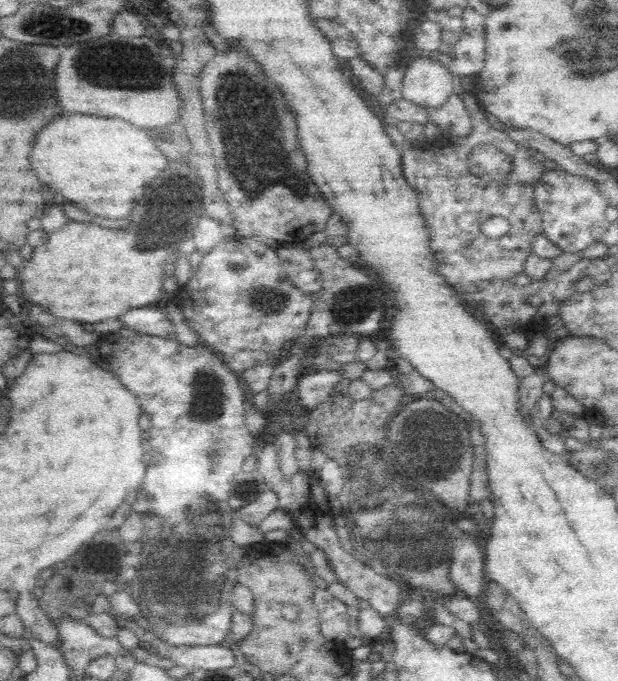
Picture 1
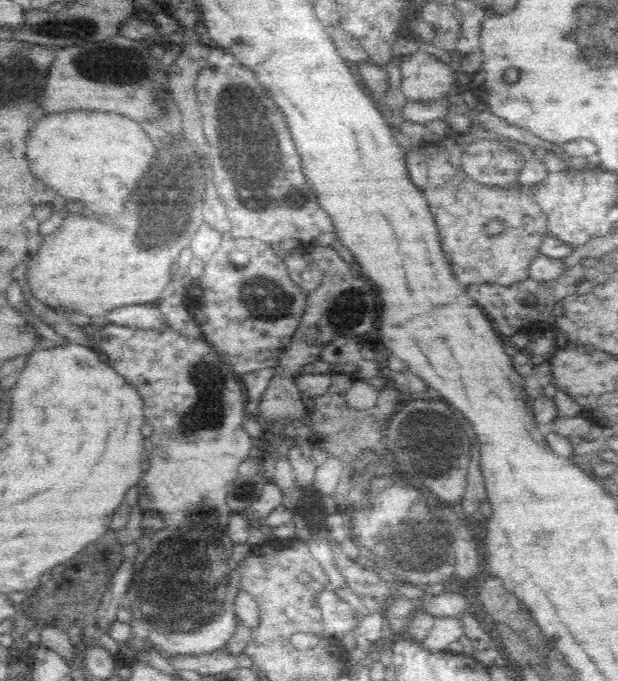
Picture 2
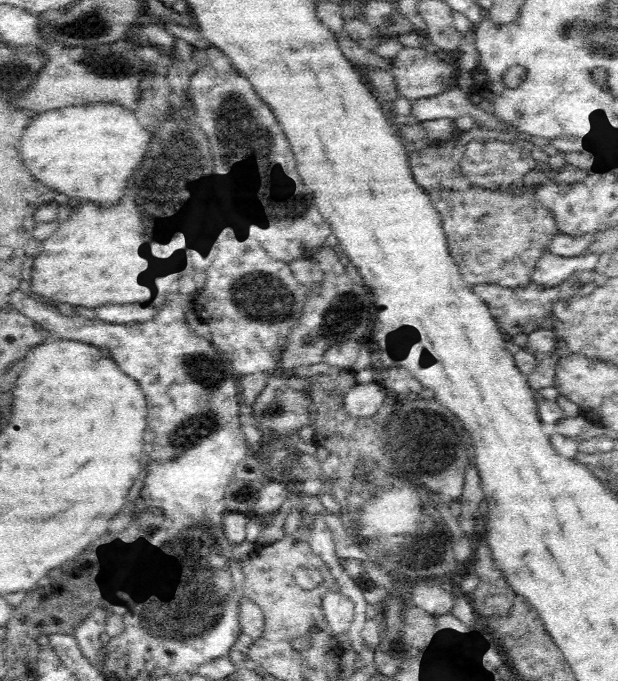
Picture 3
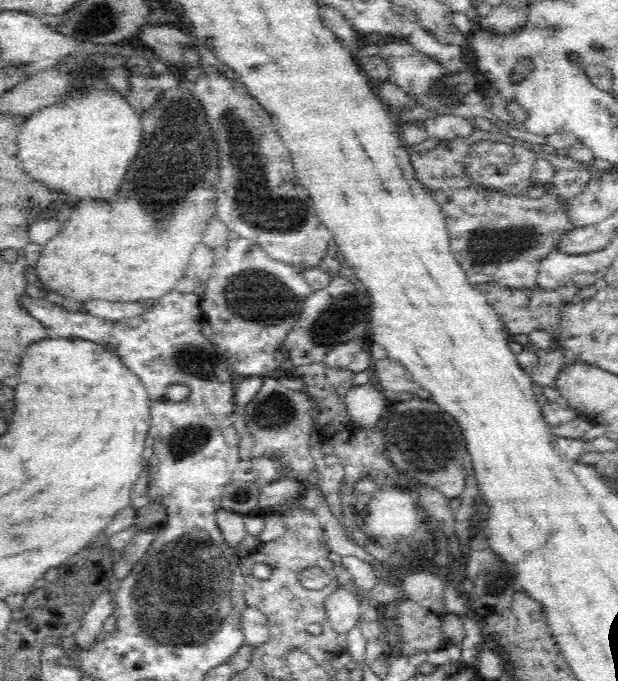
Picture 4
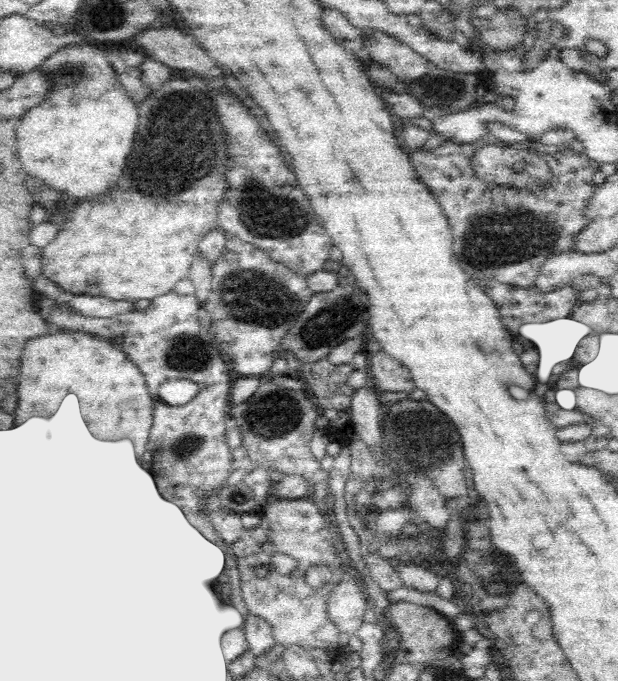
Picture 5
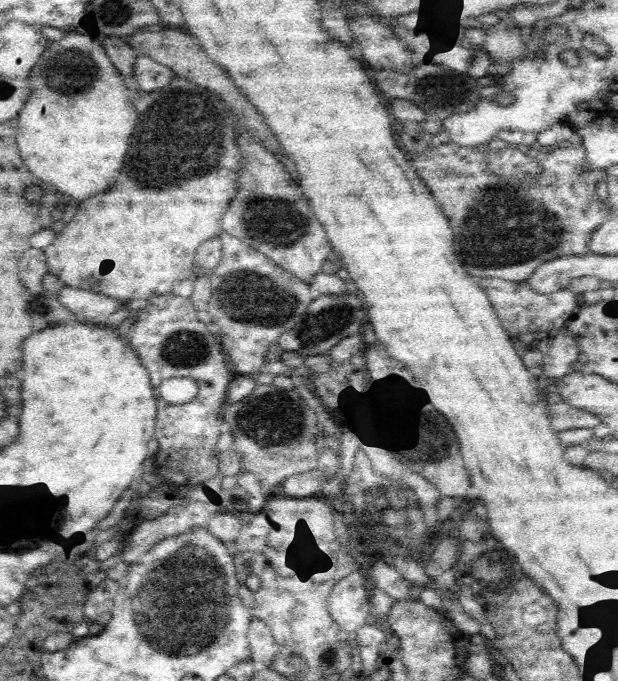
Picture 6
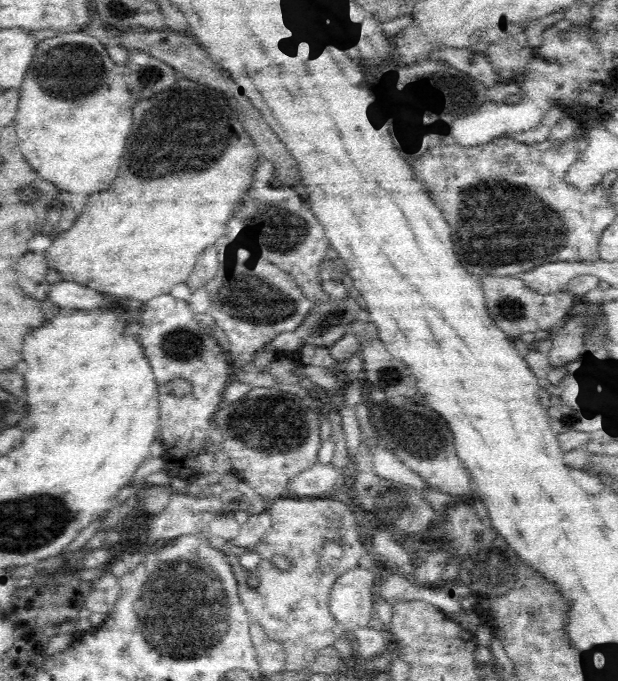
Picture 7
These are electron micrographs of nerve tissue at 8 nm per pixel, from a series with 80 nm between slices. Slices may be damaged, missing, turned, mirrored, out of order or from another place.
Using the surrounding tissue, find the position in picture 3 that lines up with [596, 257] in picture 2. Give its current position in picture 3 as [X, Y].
[596, 257]

